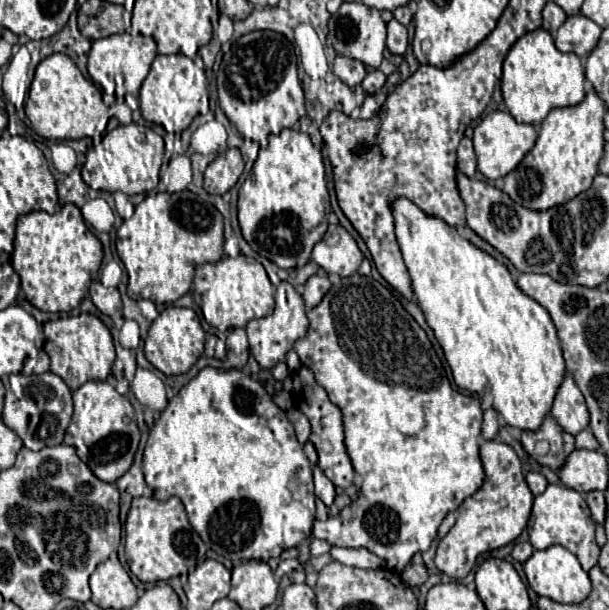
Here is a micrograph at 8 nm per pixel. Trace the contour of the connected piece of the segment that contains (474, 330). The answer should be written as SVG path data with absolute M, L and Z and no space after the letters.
M405 198L395 202L393 216L417 304L445 352L455 384L473 394L493 392L495 410L505 424L539 430L565 376L563 350L549 312L515 286L503 264L463 240L453 226L423 214Z

